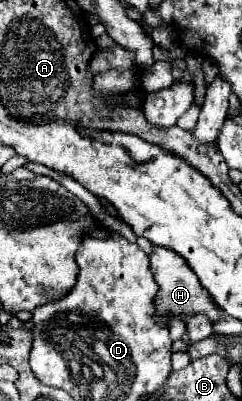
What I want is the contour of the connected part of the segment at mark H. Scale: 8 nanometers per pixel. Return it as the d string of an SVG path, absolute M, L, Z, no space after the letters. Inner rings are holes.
M154 246L154 252L150 256L150 268L152 268L156 284L160 286L156 296L156 316L160 324L168 324L170 318L186 320L186 316L194 316L194 314L206 314L212 322L220 320L220 308L214 304L210 294L202 288L196 274L190 270L186 260L182 260L182 256L174 254L168 248Z

